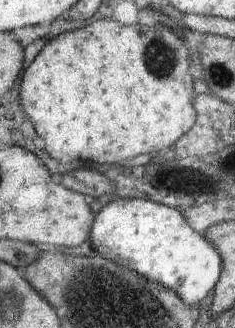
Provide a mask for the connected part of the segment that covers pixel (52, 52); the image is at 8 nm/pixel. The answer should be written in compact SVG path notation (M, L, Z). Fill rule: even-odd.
M163 17L158 18L153 26L140 25L139 23L125 26L111 19L97 20L79 28L79 30L63 32L63 34L55 36L53 40L49 40L41 48L23 72L18 97L21 110L24 112L24 116L31 120L38 144L44 152L47 152L51 158L65 163L77 158L77 160L91 160L91 162L102 166L126 164L129 159L139 154L151 154L152 152L154 155L158 155L162 149L169 149L180 136L183 136L195 124L195 110L191 106L191 100L194 96L193 79L189 75L189 54L191 51L181 44L181 40L169 30L169 26Z

